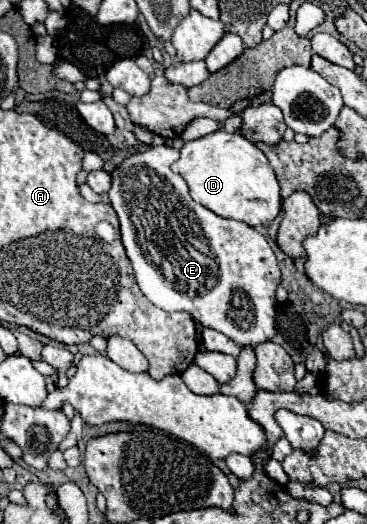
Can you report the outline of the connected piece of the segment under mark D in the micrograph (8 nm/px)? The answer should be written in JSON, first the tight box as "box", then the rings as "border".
{"box":[173,128,279,226],"border":[[[221,128],[209,136],[185,142],[179,160],[173,162],[173,172],[179,172],[185,178],[195,202],[221,218],[233,218],[249,226],[263,226],[279,214],[279,182],[269,160],[255,144],[237,132],[229,134]]]}

